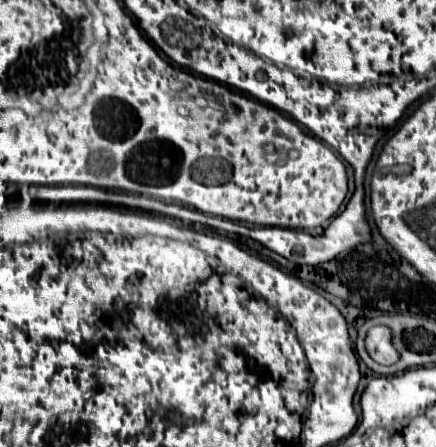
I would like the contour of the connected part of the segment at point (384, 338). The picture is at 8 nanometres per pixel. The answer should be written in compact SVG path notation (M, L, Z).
M371 327L365 337L367 353L371 353L371 359L381 365L393 365L399 355L391 345L391 331L387 327Z

